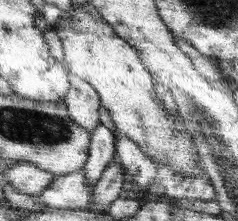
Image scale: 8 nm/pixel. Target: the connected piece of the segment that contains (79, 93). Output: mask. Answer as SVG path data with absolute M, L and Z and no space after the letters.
M72 74L72 88L63 98L62 102L67 107L68 116L88 131L92 131L99 125L98 110L101 106L101 98L96 90L86 80Z

